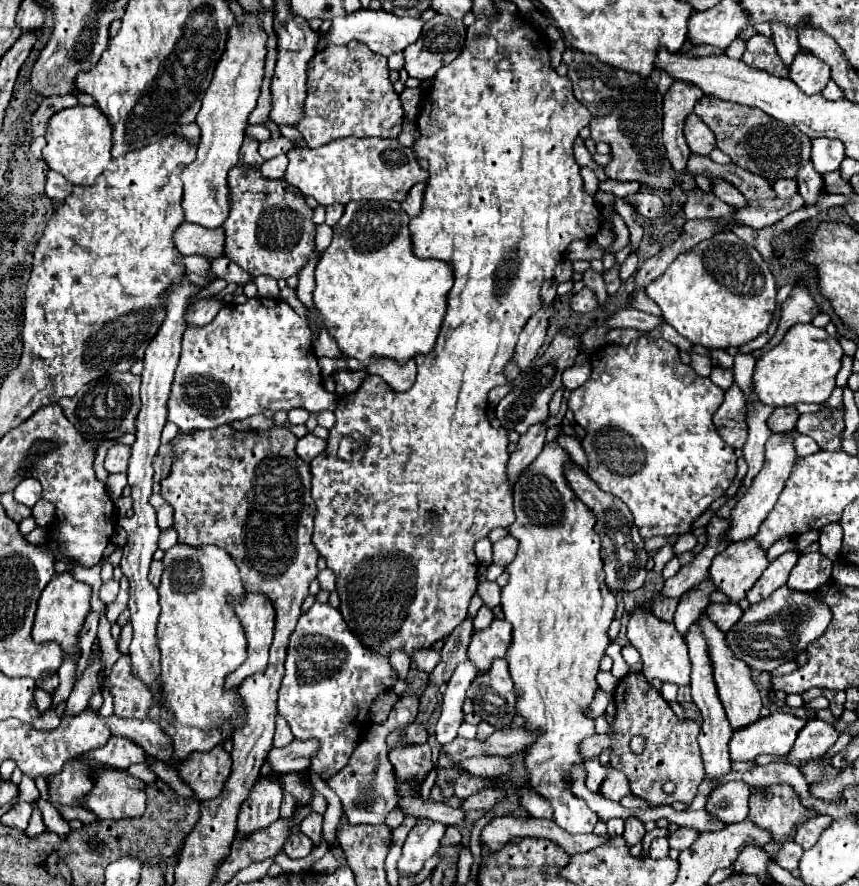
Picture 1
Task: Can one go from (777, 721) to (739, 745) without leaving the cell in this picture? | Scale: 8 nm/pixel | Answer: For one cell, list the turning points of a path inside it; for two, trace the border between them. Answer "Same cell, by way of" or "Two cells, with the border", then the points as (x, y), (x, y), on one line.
Same cell, by way of (760, 728), (740, 746)

